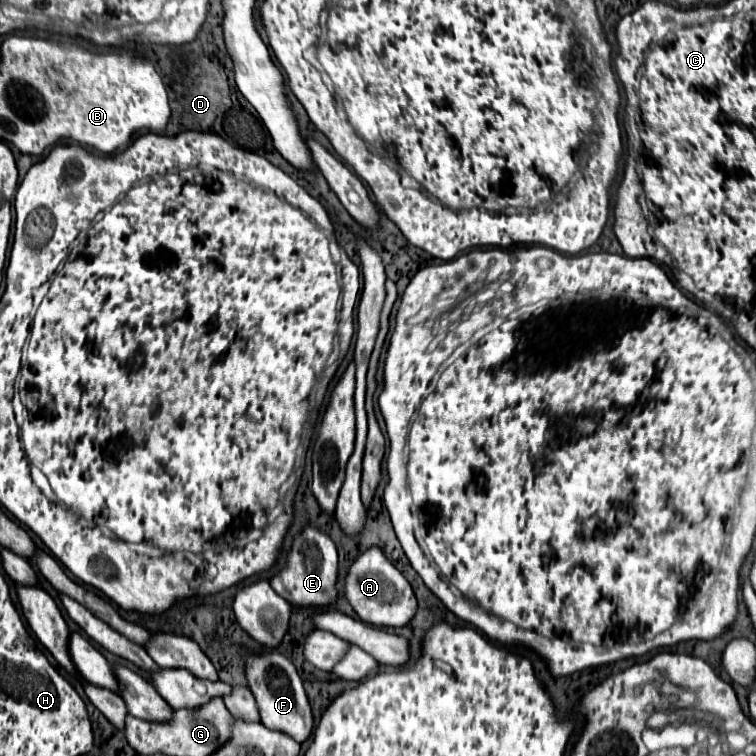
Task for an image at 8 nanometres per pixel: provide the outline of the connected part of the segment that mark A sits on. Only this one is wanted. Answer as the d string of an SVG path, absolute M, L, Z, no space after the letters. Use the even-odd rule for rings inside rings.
M371 547L355 559L347 573L343 595L353 605L359 619L375 627L405 627L417 613L417 597L409 581L389 563L379 547Z

